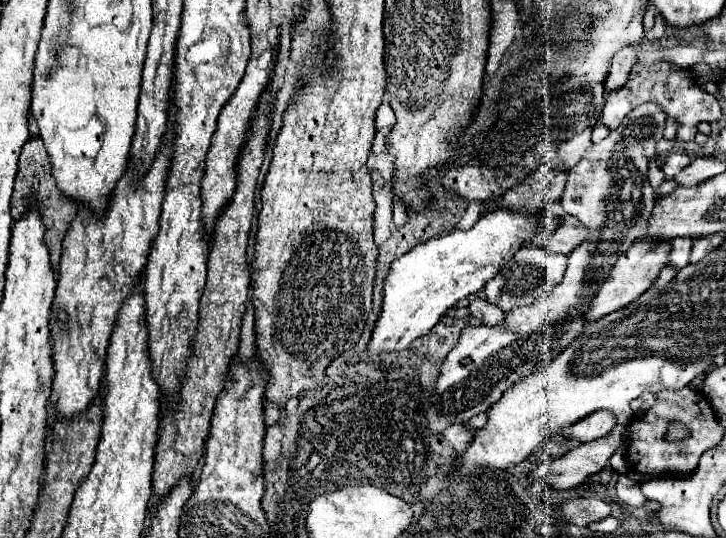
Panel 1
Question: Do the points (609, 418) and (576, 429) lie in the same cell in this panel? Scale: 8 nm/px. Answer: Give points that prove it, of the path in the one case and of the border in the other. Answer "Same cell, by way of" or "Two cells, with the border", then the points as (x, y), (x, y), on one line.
Same cell, by way of (577, 430)

